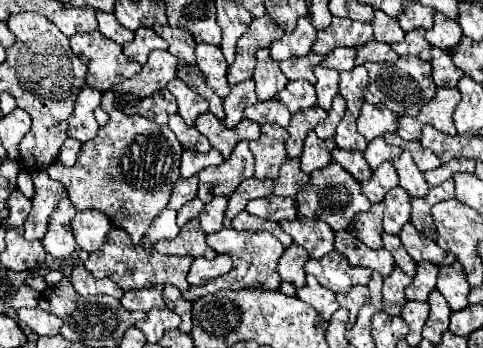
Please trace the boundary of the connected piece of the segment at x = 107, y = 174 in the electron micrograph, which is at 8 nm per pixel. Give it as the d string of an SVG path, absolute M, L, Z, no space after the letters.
M114 94L102 96L102 110L110 114L106 126L98 130L94 140L84 142L82 156L74 168L54 162L48 166L52 180L64 184L76 210L100 210L106 212L112 222L132 236L132 242L140 246L152 220L166 208L170 192L180 178L180 154L182 146L168 126L158 126L152 120L140 116L126 116L116 110Z

